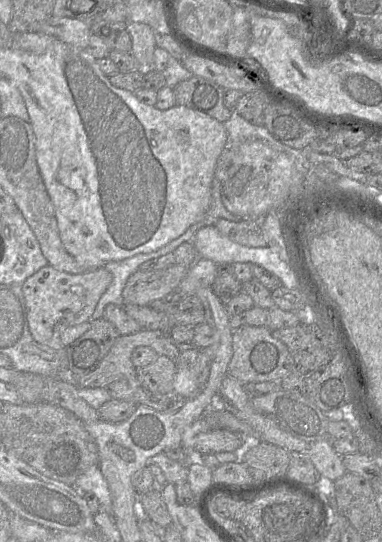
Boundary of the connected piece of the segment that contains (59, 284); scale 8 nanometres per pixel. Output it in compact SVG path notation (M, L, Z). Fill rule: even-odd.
M47 265L39 269L22 286L27 308L27 319L33 339L55 350L62 346L60 335L68 327L92 319L97 303L112 281L112 274L105 267L71 274Z

